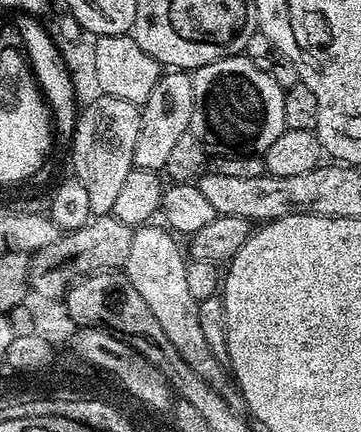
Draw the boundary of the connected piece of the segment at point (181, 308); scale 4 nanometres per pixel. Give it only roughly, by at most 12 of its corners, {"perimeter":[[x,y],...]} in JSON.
{"perimeter":[[165,225],[135,229],[125,276],[176,352],[223,398],[235,383],[208,348],[187,255]]}

